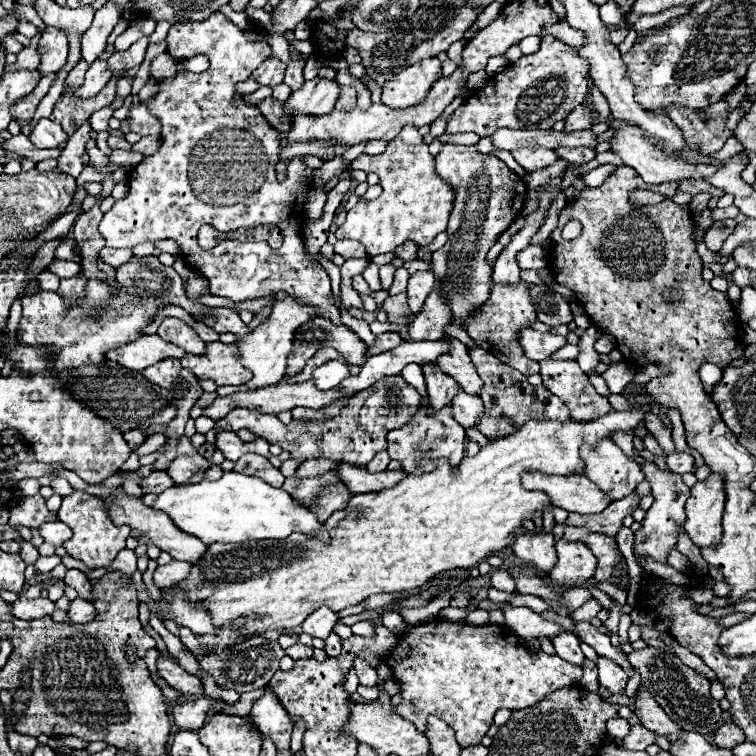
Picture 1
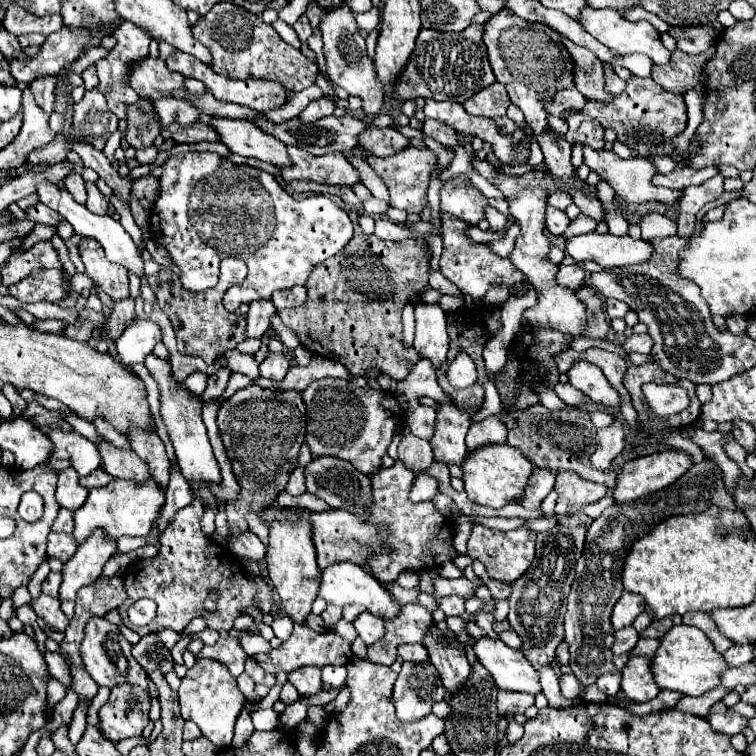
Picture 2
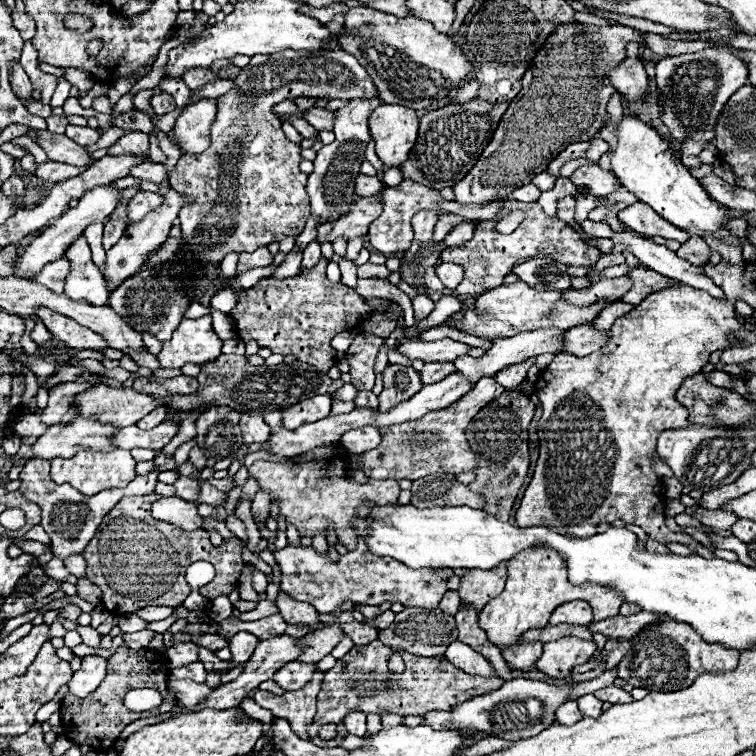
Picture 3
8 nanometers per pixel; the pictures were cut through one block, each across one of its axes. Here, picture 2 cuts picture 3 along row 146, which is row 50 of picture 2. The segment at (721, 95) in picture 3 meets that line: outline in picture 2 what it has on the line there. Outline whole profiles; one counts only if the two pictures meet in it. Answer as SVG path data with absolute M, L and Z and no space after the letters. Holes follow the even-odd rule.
M708 25L671 27L670 36L676 38L676 44L680 50L684 50L688 54L700 54L718 39L719 32L715 32Z

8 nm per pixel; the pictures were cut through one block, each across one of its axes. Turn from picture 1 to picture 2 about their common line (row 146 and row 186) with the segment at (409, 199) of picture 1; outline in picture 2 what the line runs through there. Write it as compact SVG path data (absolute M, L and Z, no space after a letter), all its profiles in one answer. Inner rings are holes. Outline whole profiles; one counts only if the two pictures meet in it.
M408 146L404 152L396 152L388 158L374 158L368 156L366 162L372 166L372 170L384 180L388 192L390 192L390 206L402 208L408 214L420 214L426 206L426 192L428 192L428 182L432 172L438 168L438 156L426 148L426 146Z

